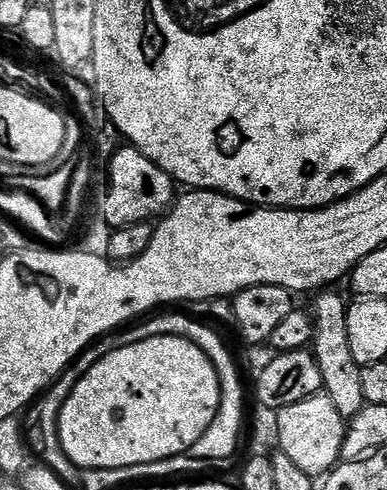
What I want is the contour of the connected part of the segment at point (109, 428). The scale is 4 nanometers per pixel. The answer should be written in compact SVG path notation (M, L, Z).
M146 335L140 343L132 343L104 355L92 371L88 371L76 383L74 392L68 395L68 399L62 405L62 410L57 413L58 421L58 441L62 444L62 453L74 465L79 465L82 471L113 471L116 469L127 469L137 465L157 466L157 461L166 461L169 457L178 457L189 454L190 449L208 431L208 423L216 419L216 411L220 407L222 398L222 385L218 381L218 376L212 364L206 357L206 352L198 346L195 340L186 335Z

